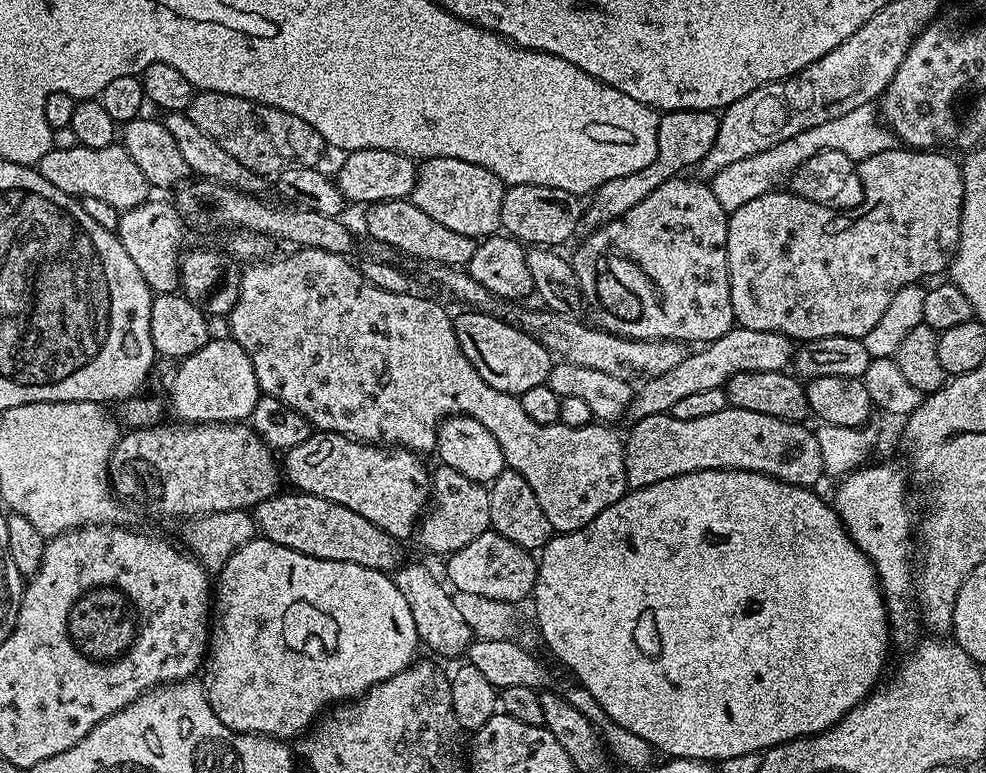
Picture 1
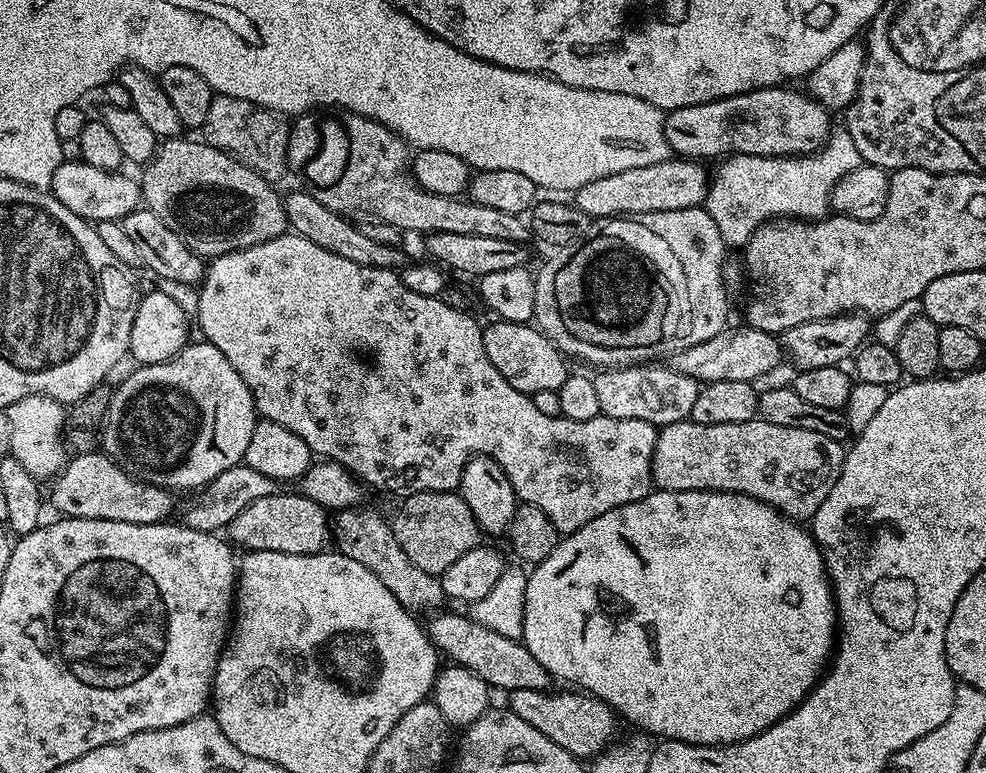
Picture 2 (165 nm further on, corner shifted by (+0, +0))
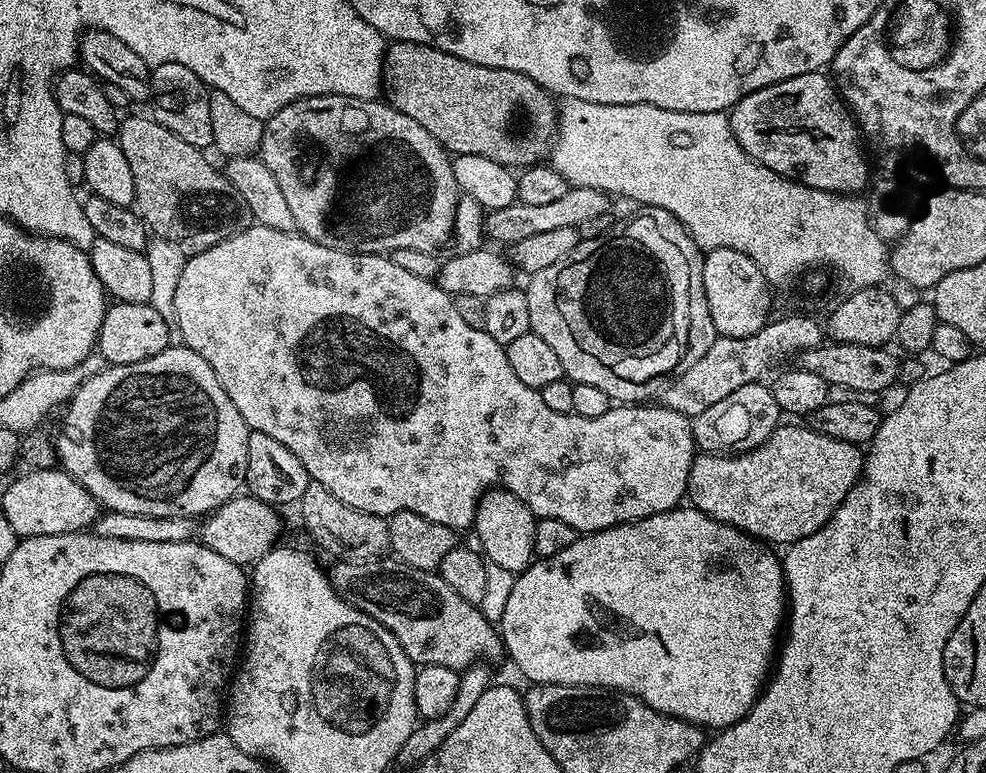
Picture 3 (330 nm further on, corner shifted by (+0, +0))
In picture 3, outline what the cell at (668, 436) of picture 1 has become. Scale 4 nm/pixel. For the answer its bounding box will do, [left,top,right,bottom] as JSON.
[686,422,865,546]

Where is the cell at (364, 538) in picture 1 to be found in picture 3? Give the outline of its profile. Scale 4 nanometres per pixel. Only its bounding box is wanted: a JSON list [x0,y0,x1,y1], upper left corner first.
[198,494,280,566]

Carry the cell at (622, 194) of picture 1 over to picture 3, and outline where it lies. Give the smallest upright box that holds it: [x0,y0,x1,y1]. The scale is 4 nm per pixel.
[728,71,868,194]

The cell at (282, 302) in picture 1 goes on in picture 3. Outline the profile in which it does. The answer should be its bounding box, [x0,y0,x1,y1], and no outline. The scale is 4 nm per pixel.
[174,224,698,534]

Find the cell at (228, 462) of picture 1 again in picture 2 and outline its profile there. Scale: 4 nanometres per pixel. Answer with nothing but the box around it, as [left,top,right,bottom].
[51,450,173,524]

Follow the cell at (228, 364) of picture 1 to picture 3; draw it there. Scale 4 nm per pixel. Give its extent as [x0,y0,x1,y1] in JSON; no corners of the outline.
[55,346,250,517]

